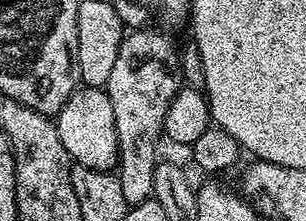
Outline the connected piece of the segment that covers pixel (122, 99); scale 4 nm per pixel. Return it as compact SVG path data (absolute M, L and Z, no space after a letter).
M153 26L130 31L119 46L119 58L115 58L107 91L111 110L115 110L117 159L122 169L152 170L159 161L157 143L163 140L167 106L183 86L178 53L172 38L165 32L156 32Z

